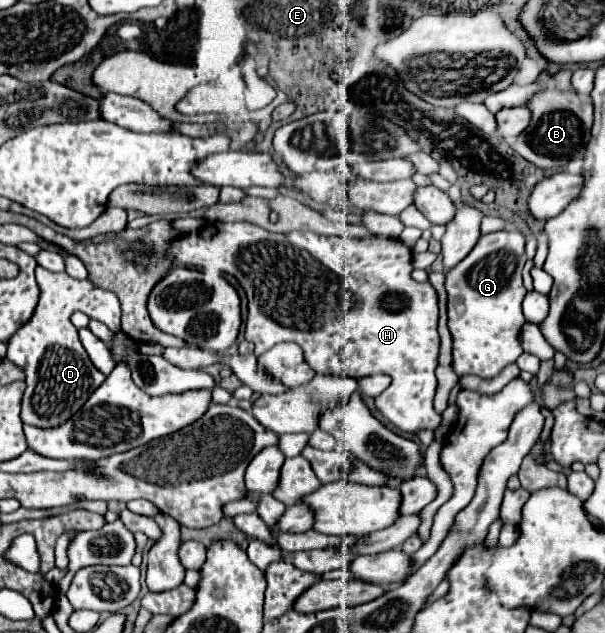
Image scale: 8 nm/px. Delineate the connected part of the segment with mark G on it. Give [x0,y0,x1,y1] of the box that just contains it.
[445,229,527,379]

